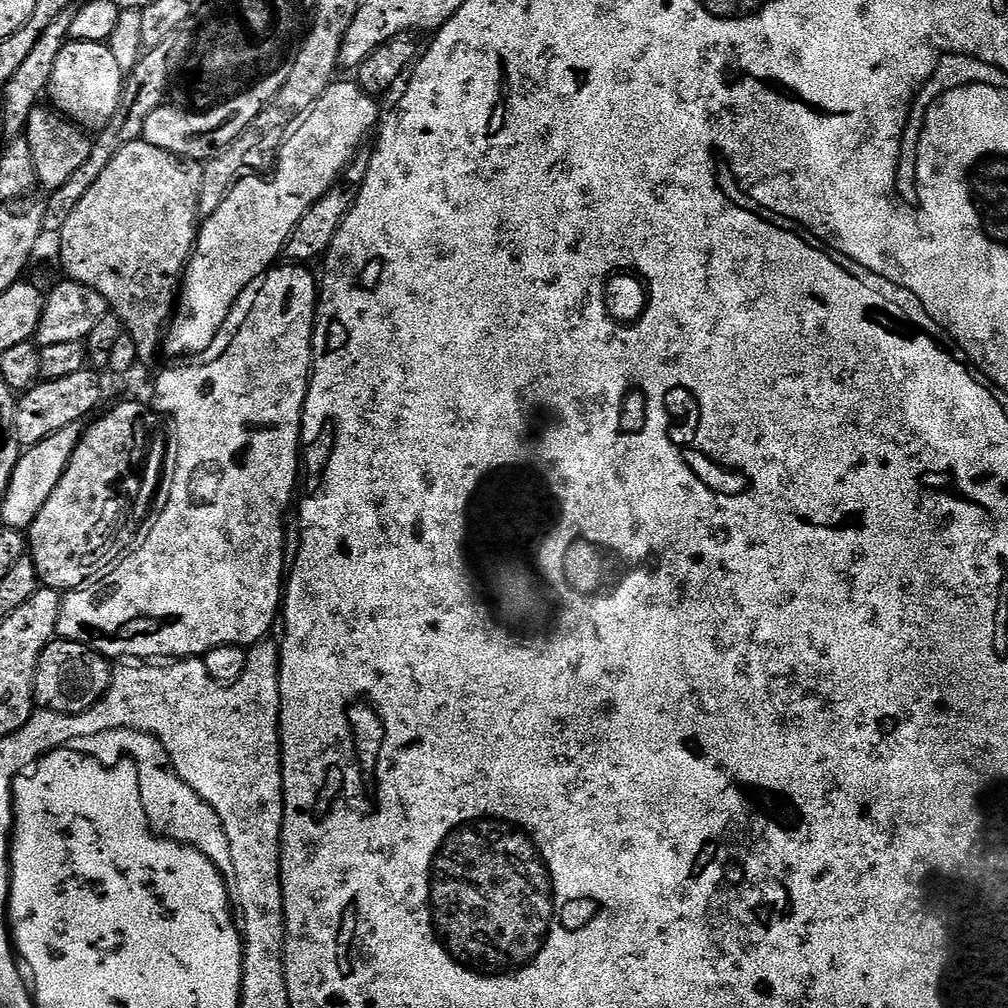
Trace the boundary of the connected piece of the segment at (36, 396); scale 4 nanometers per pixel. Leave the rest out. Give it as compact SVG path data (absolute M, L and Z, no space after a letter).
M85 370L78 374L70 374L70 378L58 378L57 380L45 380L37 382L29 392L23 393L16 400L16 440L21 449L32 448L42 438L50 438L58 430L62 430L71 424L81 423L85 418L91 417L96 403L100 400L100 384L96 381L97 373Z

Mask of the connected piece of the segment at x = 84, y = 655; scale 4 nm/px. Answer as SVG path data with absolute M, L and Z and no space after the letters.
M51 640L38 658L34 674L34 704L45 712L57 712L63 716L77 716L90 710L108 692L114 671L109 657L95 652L90 644L73 640Z

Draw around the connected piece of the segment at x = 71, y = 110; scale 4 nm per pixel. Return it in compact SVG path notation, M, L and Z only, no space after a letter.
M72 40L64 45L54 62L54 70L50 73L50 82L46 93L47 99L52 99L52 104L64 116L69 116L76 124L84 128L99 130L104 128L114 118L124 93L126 79L125 69L120 69L120 60L108 49L107 43L86 42L85 40Z

